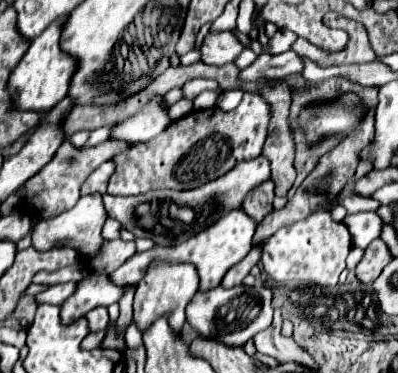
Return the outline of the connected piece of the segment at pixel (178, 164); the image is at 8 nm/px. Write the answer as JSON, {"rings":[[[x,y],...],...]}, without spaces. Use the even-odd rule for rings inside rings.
{"rings":[[[250,92],[244,94],[242,104],[232,112],[224,112],[220,108],[192,110],[188,116],[170,122],[158,138],[136,144],[134,148],[114,156],[116,170],[110,178],[108,192],[118,196],[134,196],[158,188],[198,188],[214,178],[220,178],[238,162],[256,158],[266,140],[268,120],[270,110],[266,102],[262,96]]]}

